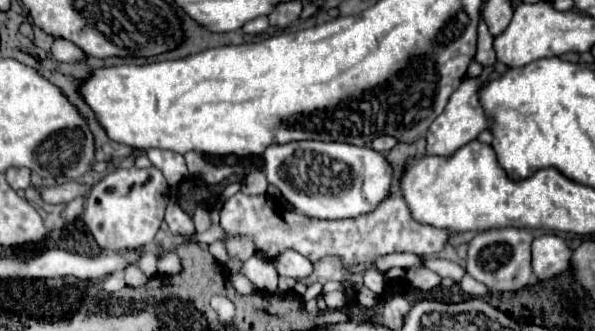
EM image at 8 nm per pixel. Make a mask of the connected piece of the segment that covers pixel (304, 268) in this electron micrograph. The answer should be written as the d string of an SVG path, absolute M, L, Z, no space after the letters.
M283 251L279 253L275 259L271 259L273 267L277 269L279 275L285 275L285 277L293 277L297 281L303 281L311 275L313 271L313 265L309 259L305 259L303 255L299 255L297 251Z

